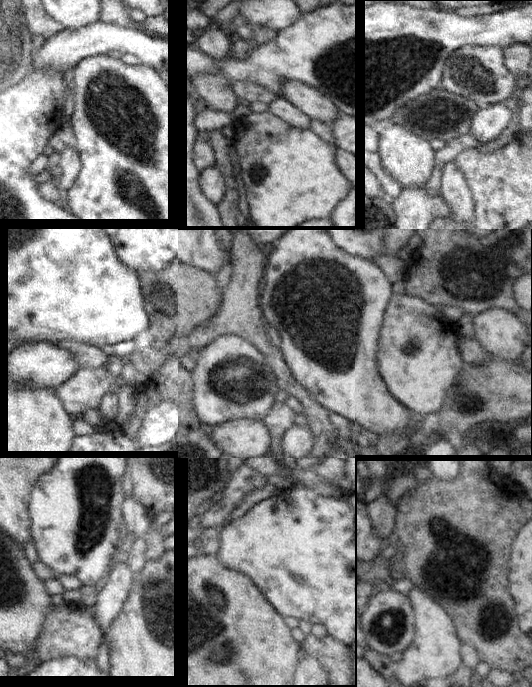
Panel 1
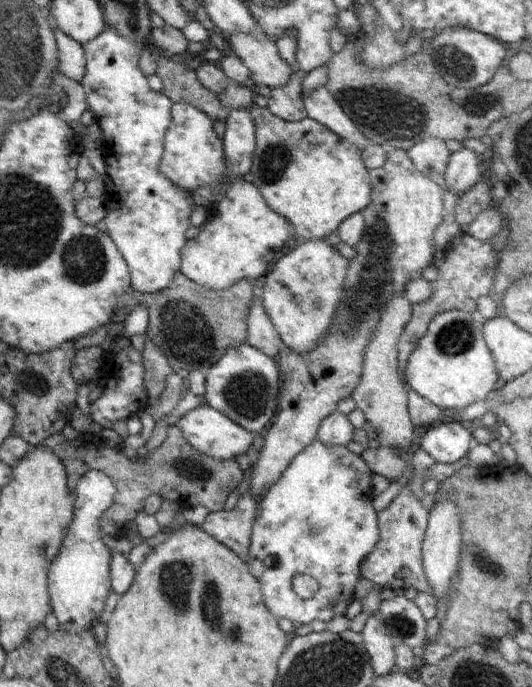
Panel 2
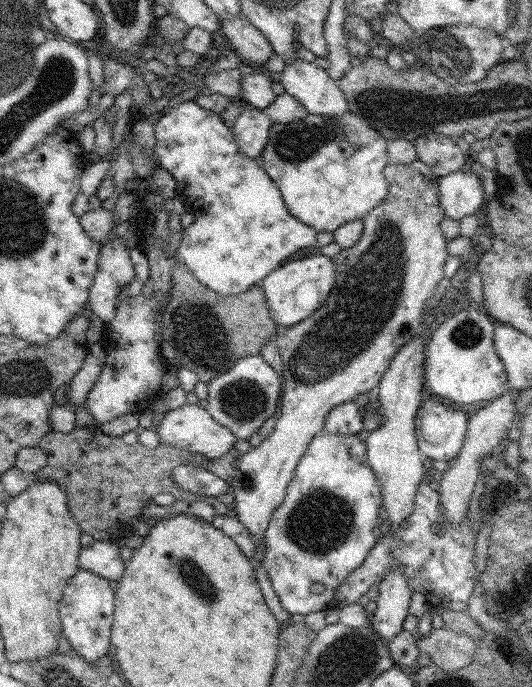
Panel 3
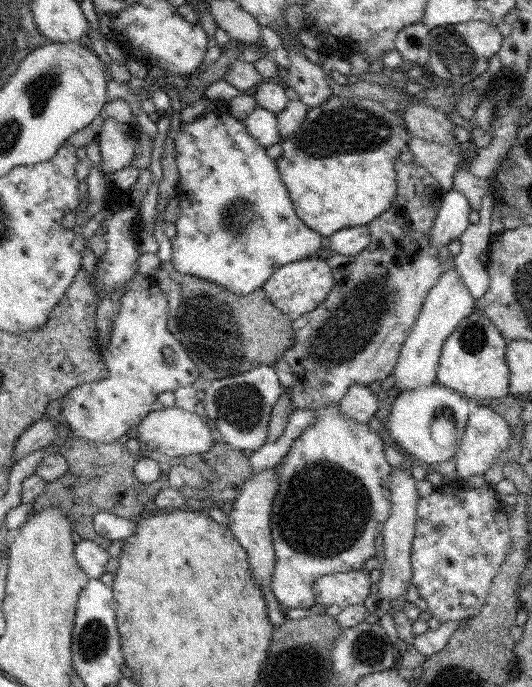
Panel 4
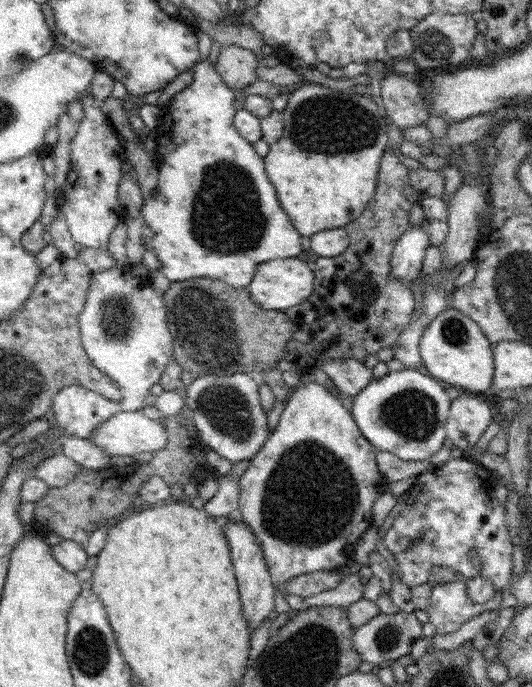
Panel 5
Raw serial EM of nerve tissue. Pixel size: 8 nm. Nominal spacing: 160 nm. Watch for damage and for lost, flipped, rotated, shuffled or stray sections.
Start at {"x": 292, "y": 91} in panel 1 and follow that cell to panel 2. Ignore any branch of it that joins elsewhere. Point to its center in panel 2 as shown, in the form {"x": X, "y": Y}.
{"x": 258, "y": 51}

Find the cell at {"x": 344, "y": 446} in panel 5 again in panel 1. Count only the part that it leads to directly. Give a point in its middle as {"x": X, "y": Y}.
{"x": 299, "y": 547}

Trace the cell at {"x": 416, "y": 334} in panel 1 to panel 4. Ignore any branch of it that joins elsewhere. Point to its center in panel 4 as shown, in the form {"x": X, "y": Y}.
{"x": 473, "y": 363}

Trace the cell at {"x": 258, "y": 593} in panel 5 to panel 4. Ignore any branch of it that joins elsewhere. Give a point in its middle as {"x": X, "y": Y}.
{"x": 251, "y": 517}

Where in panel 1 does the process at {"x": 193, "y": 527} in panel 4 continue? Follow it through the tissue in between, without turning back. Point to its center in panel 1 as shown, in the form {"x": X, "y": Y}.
{"x": 209, "y": 665}

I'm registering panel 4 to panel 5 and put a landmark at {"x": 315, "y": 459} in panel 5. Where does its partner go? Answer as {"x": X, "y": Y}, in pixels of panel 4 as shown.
{"x": 331, "y": 462}

